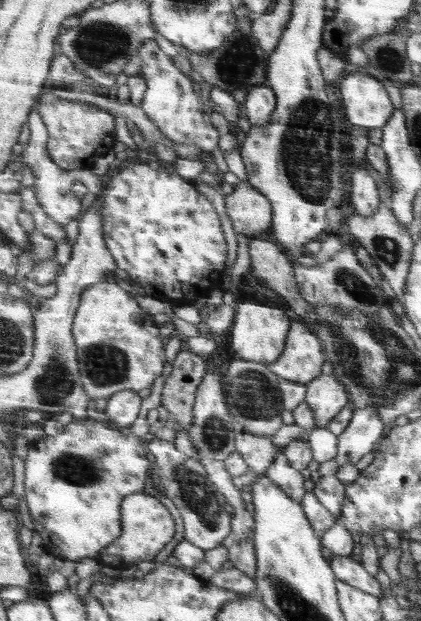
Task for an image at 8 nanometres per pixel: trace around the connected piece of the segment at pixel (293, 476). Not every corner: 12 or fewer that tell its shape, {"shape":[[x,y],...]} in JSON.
{"shape":[[284,448],[264,475],[294,500],[305,496],[303,475],[289,464]]}

